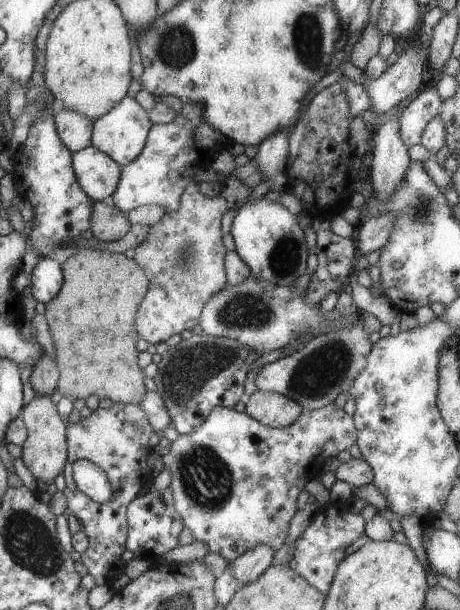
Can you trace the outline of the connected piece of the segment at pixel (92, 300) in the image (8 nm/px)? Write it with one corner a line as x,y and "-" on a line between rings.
106,250
80,251
60,266
63,276
61,291
44,305
44,316
54,345
53,359
58,369
56,390
72,401
96,395
99,400
107,398
122,404
138,404
147,390
143,386
143,369
139,368
136,360
135,342
139,335
135,333
133,317
148,290
147,276
135,260

